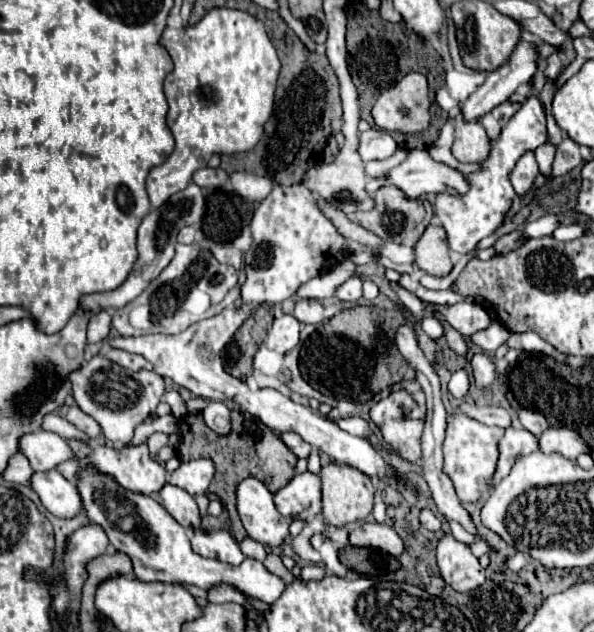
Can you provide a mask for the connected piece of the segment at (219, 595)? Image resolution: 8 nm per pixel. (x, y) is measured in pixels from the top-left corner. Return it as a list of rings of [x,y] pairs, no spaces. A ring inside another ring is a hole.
[[[215,584],[215,586],[211,586],[211,590],[209,590],[209,602],[237,602],[237,604],[245,604],[247,608],[251,608],[249,604],[247,604],[247,600],[245,600],[245,596],[241,594],[241,592],[237,592],[233,586],[229,586],[229,584]]]

